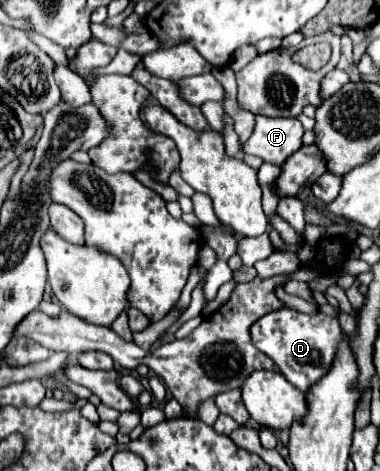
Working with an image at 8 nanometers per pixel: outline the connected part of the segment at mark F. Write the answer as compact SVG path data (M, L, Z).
M256 115L252 137L244 149L250 155L258 155L268 163L282 165L296 149L302 147L304 127L294 117L262 117Z

